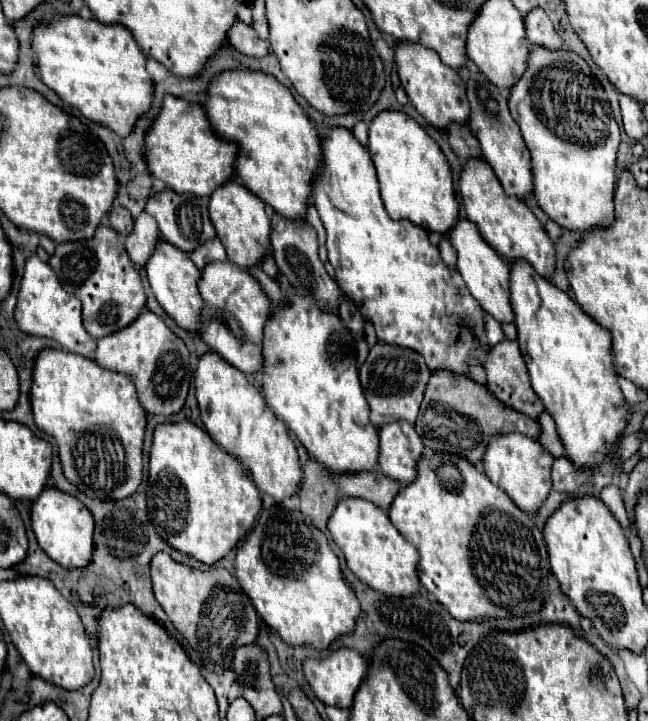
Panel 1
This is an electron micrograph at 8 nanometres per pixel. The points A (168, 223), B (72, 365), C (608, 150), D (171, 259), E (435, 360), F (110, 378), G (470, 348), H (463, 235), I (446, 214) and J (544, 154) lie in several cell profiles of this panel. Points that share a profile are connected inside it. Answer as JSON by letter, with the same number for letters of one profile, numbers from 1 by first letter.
{"A":1,"B":2,"C":3,"D":4,"E":5,"F":2,"G":5,"H":6,"I":7,"J":3}

